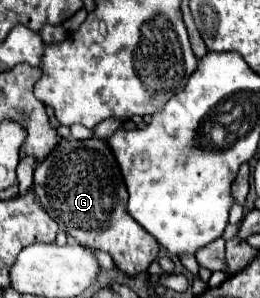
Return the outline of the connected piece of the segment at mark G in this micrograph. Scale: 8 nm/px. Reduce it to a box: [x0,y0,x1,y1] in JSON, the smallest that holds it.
[33,139,157,273]

